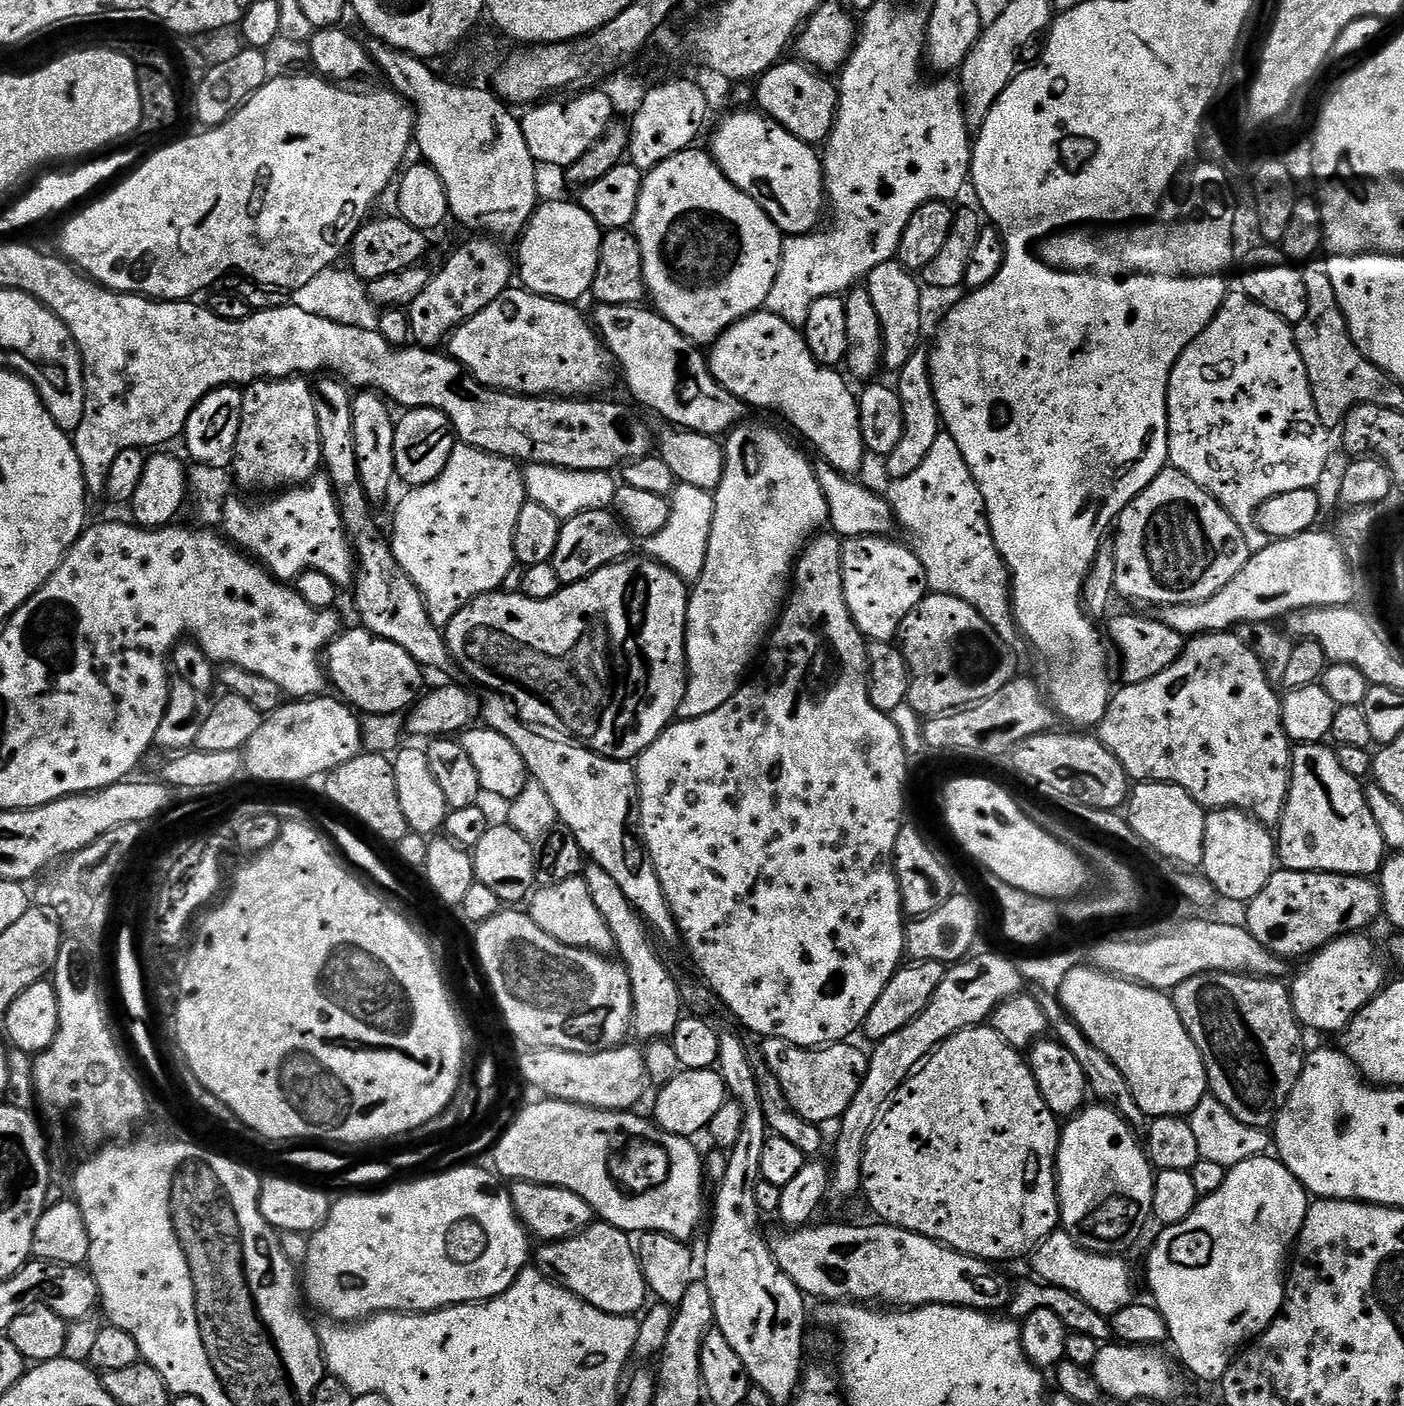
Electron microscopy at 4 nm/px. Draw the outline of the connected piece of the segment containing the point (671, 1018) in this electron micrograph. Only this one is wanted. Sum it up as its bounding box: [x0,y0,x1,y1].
[582,862,682,1040]

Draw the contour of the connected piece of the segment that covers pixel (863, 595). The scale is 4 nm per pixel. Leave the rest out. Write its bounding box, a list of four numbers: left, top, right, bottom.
[842,536,929,641]

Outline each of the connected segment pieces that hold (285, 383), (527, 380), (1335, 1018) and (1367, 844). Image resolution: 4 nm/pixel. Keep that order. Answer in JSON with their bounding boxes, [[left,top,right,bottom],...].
[[230,378,321,494],[446,286,610,398],[1290,934,1386,1033],[1278,743,1385,877]]

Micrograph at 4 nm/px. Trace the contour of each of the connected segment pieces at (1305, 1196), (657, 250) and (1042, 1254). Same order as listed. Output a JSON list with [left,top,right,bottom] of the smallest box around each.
[[1148,1154,1309,1381],[631,146,786,346],[1030,1230,1134,1318]]

